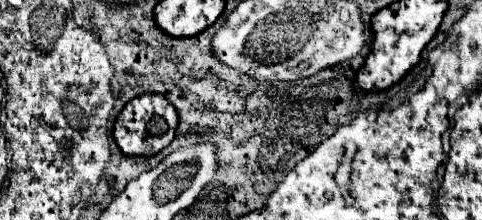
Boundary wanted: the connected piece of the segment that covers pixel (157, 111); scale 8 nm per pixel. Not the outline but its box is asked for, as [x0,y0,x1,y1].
[114,94,178,156]

